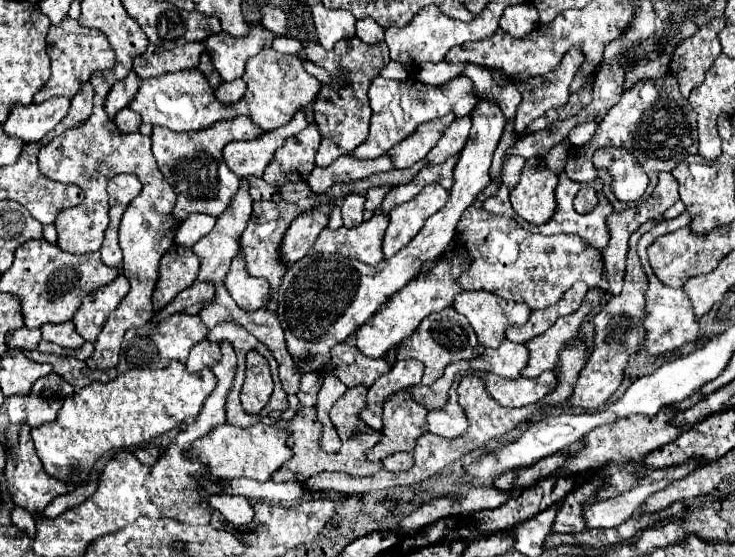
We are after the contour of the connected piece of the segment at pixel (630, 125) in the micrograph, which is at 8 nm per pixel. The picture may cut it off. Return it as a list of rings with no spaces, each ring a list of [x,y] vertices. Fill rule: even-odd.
[[[667,73],[659,79],[643,79],[635,83],[629,91],[621,95],[621,101],[605,115],[599,123],[595,139],[589,147],[569,151],[569,159],[565,165],[565,173],[573,181],[593,181],[599,177],[599,169],[593,167],[591,157],[597,147],[617,145],[635,151],[637,161],[643,165],[645,173],[649,175],[647,197],[653,193],[657,185],[657,175],[661,171],[671,171],[679,161],[685,161],[689,155],[697,155],[697,113],[691,109],[689,101],[681,95],[677,77]],[[589,149],[589,151],[587,151]]]

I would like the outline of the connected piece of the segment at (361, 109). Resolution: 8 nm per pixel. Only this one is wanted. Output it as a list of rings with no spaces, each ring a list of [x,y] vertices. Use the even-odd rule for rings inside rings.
[[[307,37],[301,39],[301,43],[303,43],[299,51],[301,61],[311,61],[313,65],[325,69],[333,79],[345,81],[345,85],[341,87],[321,85],[321,91],[315,97],[315,105],[313,105],[313,119],[321,135],[321,145],[315,155],[315,165],[325,167],[331,165],[337,157],[351,153],[357,145],[361,145],[367,139],[369,119],[371,119],[367,87],[371,85],[373,77],[377,77],[379,71],[389,63],[389,51],[387,51],[387,43],[365,45],[357,37],[351,37],[349,45],[337,45],[333,51],[323,49],[317,41]]]

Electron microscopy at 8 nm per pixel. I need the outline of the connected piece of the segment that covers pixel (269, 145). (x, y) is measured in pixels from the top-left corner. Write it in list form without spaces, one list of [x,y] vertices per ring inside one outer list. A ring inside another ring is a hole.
[[[299,111],[287,125],[275,131],[267,131],[255,141],[239,141],[225,145],[223,159],[227,167],[239,177],[249,177],[249,175],[263,177],[265,167],[273,159],[273,153],[279,147],[283,147],[283,141],[287,141],[287,137],[293,137],[295,133],[303,131],[305,125],[307,125],[305,113]]]

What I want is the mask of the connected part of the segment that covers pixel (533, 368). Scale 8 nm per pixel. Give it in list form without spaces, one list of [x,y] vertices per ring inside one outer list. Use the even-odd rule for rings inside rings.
[[[589,289],[581,307],[565,317],[559,317],[557,323],[545,331],[543,335],[535,337],[533,341],[527,343],[529,349],[529,365],[523,369],[523,377],[539,377],[543,371],[553,371],[559,363],[559,353],[575,341],[579,333],[579,325],[585,319],[585,315],[601,303],[599,289]]]

